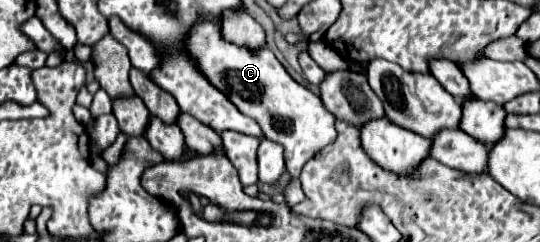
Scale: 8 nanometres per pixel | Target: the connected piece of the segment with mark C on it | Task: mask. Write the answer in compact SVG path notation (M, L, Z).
M198 18L196 26L192 26L192 34L184 38L184 50L190 52L196 68L208 78L208 82L212 82L212 86L220 88L220 92L224 90L224 96L244 116L250 116L258 122L268 140L274 140L284 148L286 172L292 178L284 188L284 200L288 206L304 200L304 192L298 180L302 166L320 148L336 140L334 116L324 108L322 100L298 84L266 46L260 50L248 50L232 42L224 42L218 22Z

